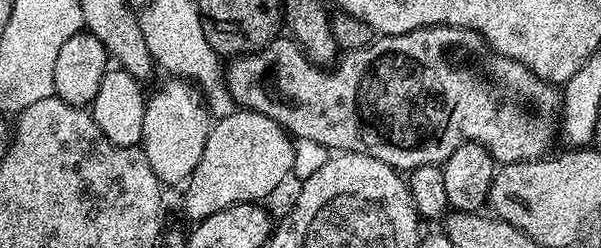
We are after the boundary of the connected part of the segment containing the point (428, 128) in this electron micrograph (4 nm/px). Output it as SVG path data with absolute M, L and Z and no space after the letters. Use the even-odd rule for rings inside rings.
M420 27L417 31L410 33L373 38L372 43L366 49L349 51L343 58L331 69L325 69L309 60L291 38L277 37L268 46L261 47L259 51L254 51L251 55L233 58L229 62L232 63L229 67L227 64L228 88L232 98L241 108L268 115L296 139L305 138L307 141L316 141L318 145L328 148L332 153L351 153L356 157L377 158L379 161L384 161L386 165L395 167L400 173L411 173L422 165L431 167L443 165L464 143L478 143L481 147L485 147L493 160L500 165L525 163L531 159L545 158L551 152L548 150L551 149L552 142L558 139L558 122L562 107L561 88L555 83L548 83L542 77L538 77L526 65L495 51L477 31L471 31L465 27Z

